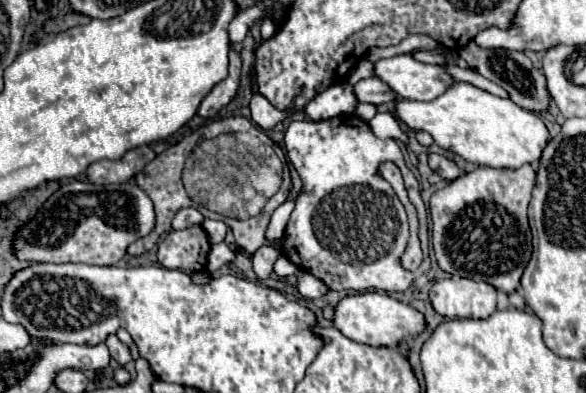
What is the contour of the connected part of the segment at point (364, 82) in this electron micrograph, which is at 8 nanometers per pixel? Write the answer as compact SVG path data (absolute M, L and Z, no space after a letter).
M371 77L371 79L361 79L359 83L353 85L353 93L357 97L357 103L373 103L373 105L379 105L379 103L387 103L387 101L393 101L397 95L383 83L379 81L377 77Z

